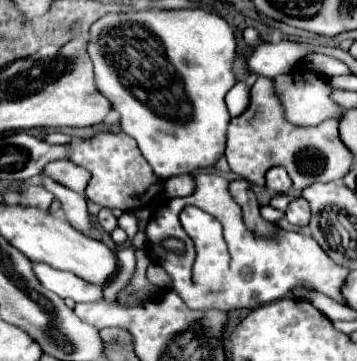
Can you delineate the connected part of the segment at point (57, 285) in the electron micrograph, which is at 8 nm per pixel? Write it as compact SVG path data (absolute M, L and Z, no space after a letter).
M42 263L34 265L34 273L46 289L50 289L62 299L72 299L76 303L94 303L98 301L98 297L102 297L100 285L90 285L80 277L74 277L74 273L50 269Z

